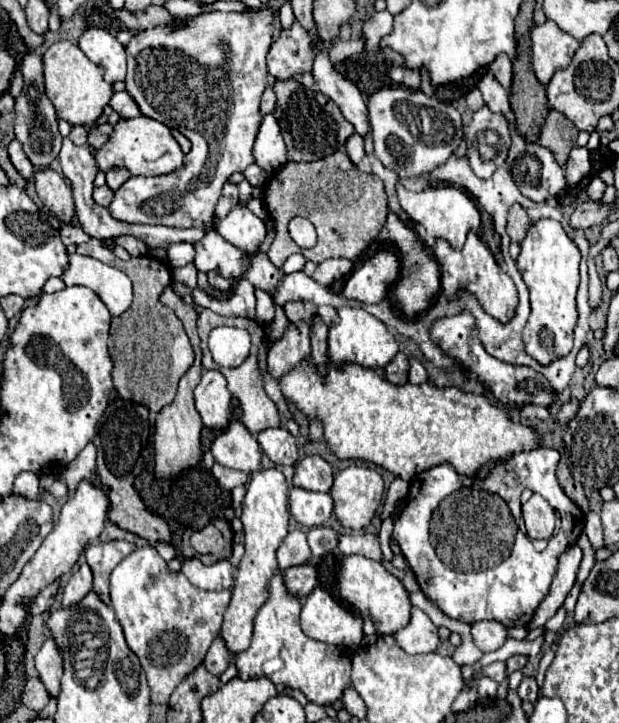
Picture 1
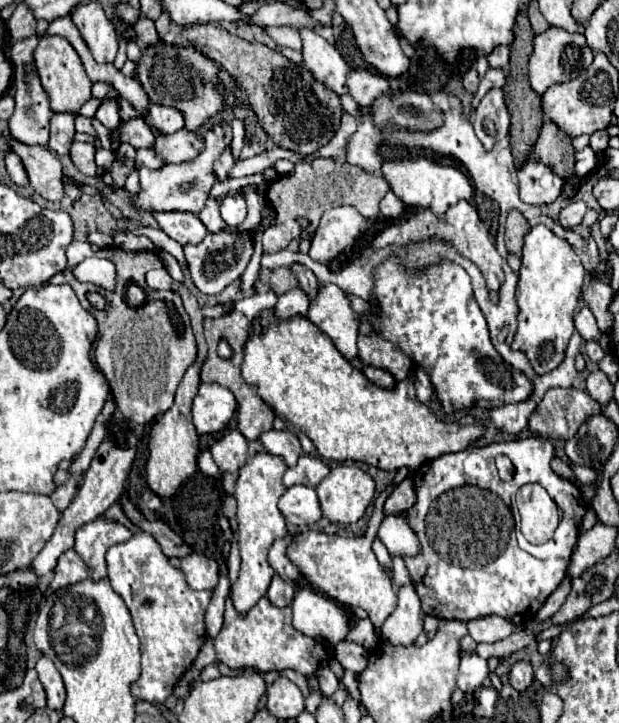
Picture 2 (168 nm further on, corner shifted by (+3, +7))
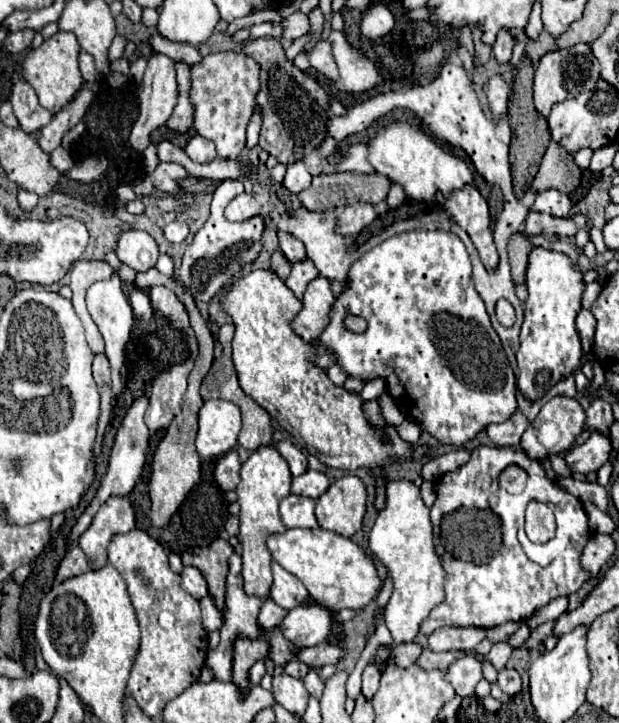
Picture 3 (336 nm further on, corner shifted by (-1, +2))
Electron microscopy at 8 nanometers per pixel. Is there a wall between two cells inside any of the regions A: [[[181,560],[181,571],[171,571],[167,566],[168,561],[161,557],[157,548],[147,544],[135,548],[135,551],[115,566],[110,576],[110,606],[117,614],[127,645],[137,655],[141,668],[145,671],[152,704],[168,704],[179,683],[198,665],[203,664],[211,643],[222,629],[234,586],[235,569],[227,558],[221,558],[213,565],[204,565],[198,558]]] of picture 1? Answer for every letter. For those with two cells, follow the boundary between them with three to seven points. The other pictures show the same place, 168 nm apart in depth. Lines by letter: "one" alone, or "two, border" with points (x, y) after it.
A: two, border (181, 571), (190, 582), (200, 588), (206, 590), (231, 590)

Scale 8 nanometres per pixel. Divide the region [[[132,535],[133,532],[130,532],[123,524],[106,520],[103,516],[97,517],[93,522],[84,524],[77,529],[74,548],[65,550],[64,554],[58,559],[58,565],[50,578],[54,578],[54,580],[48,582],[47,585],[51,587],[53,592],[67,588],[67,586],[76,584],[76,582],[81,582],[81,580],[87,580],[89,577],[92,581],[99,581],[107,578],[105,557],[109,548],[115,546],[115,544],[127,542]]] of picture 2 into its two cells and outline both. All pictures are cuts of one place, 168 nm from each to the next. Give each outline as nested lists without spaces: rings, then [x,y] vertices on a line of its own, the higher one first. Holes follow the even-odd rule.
[[[103,516],[84,524],[75,534],[74,550],[88,566],[92,581],[107,578],[106,554],[115,544],[127,542],[133,532],[123,524],[106,520]]]
[[[74,549],[65,550],[58,559],[58,565],[50,579],[53,578],[54,580],[47,584],[51,587],[52,592],[67,588],[81,580],[87,580],[89,578],[88,566]]]

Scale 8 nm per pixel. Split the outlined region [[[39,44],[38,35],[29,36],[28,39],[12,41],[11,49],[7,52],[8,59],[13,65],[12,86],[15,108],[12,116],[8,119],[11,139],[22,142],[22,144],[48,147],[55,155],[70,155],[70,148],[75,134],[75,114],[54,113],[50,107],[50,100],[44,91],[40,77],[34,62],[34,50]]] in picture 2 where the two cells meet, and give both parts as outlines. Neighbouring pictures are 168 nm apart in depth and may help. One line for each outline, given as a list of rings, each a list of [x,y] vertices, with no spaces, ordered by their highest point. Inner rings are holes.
[[[38,35],[29,36],[28,39],[12,41],[11,49],[7,52],[8,59],[13,65],[13,88],[16,84],[16,92],[13,90],[15,108],[12,116],[8,119],[8,125],[11,139],[22,142],[22,144],[48,147],[49,125],[54,112],[50,107],[50,100],[41,84],[34,62],[34,50],[36,50],[38,44]]]
[[[54,113],[49,125],[49,144],[48,149],[55,155],[70,155],[70,148],[75,134],[74,120],[75,114],[72,113]]]

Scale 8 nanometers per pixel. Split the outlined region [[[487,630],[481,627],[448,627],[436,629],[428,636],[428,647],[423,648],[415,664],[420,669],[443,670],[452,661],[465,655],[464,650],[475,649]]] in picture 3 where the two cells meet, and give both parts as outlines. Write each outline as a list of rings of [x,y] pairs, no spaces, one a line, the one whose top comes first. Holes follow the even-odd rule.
[[[448,627],[436,629],[428,636],[428,648],[434,652],[475,649],[487,630],[481,627]]]
[[[423,648],[420,653],[420,657],[416,659],[415,664],[420,667],[420,669],[429,670],[443,670],[446,666],[451,665],[452,661],[458,659],[465,655],[463,650],[451,650],[444,652],[434,652],[430,648]]]

